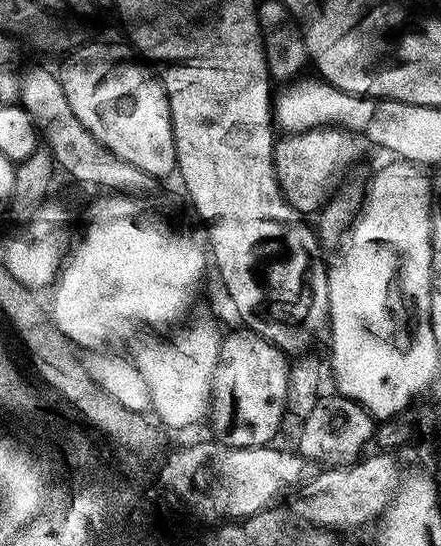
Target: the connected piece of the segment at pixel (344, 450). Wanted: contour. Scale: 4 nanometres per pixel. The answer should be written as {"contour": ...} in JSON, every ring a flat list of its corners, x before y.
{"contour":[[337,393,319,396,316,406,308,415,300,430,299,454,307,460,316,460,320,465,347,467,353,465,362,456,362,446,373,440,376,433,376,421,362,405]]}

